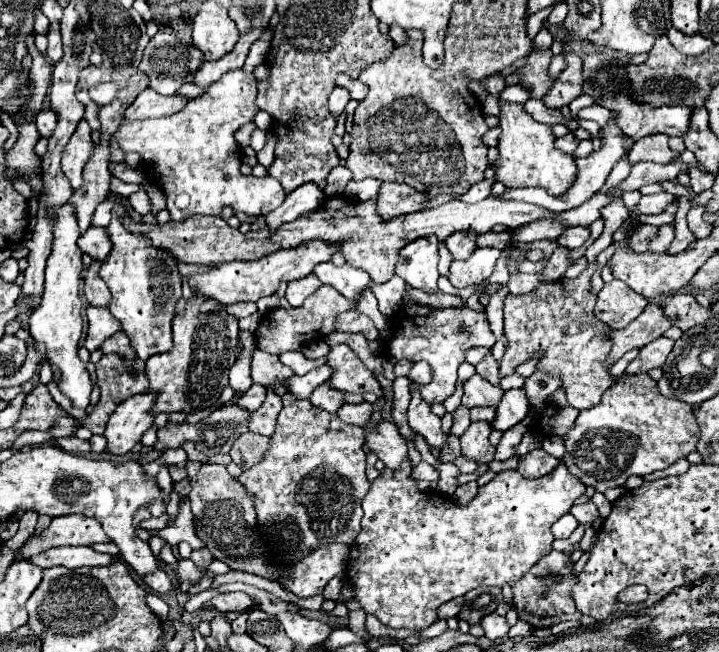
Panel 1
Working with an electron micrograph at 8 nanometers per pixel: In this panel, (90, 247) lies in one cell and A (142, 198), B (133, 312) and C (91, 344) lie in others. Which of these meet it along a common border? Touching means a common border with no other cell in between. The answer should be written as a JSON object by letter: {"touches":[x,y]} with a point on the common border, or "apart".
{"A":"apart","B":{"touches":[110,243]},"C":"apart"}

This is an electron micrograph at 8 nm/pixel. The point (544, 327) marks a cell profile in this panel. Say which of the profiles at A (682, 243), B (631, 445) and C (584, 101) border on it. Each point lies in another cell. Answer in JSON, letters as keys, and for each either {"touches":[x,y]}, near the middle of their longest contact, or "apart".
{"A":"apart","B":{"touches":[600,400]},"C":"apart"}

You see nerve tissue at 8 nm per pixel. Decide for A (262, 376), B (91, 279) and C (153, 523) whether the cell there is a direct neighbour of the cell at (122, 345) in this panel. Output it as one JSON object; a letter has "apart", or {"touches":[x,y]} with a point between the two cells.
{"A":"apart","B":"apart","C":"apart"}

